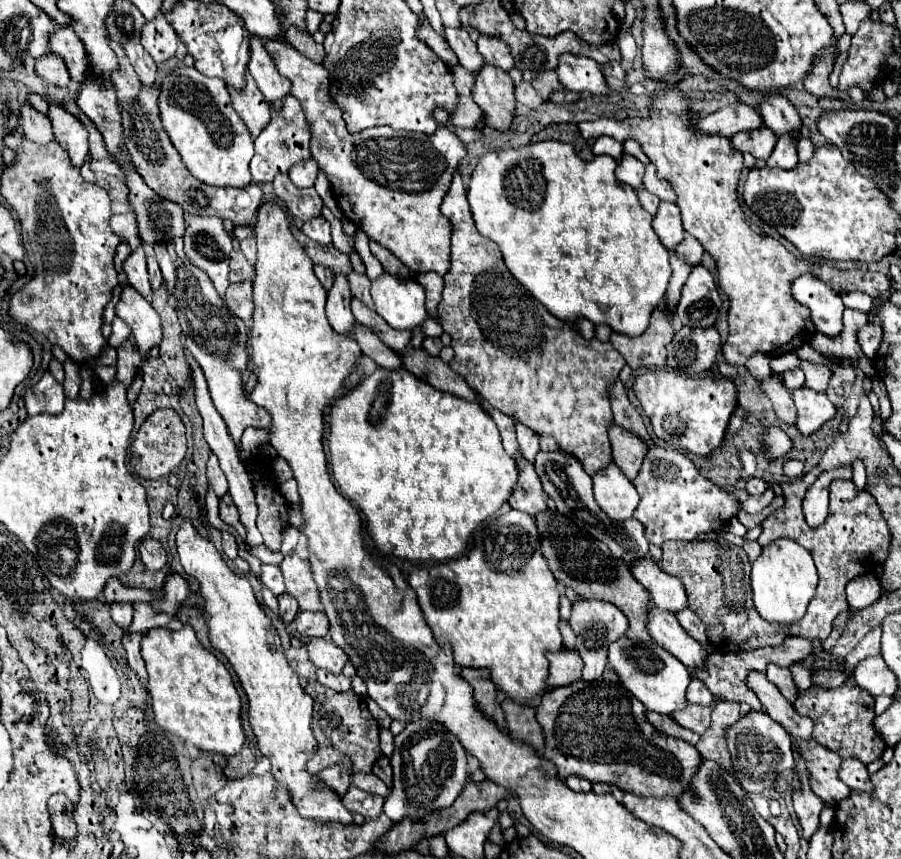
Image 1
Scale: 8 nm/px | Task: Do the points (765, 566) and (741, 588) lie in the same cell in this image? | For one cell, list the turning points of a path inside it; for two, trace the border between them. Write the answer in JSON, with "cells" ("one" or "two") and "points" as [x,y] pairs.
{"cells":"two","points":[[752,565],[750,581],[752,599],[755,608],[757,609],[757,612],[761,615],[761,618],[765,619],[765,622],[777,623],[782,625]]}

